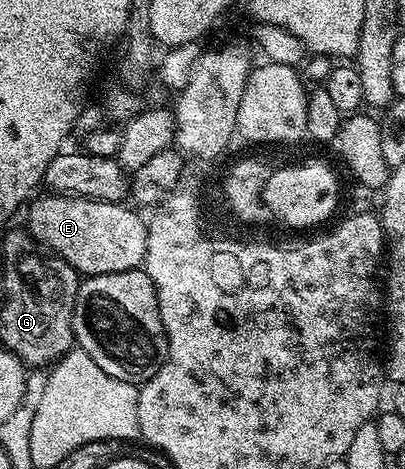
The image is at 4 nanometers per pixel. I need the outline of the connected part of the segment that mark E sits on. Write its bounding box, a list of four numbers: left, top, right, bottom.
[27,195,149,277]

